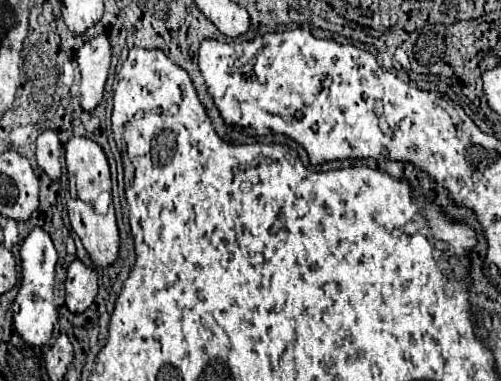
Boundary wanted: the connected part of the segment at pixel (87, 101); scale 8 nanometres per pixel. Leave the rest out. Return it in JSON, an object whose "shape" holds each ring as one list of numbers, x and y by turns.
{"shape":[[99,34,87,40,77,52,77,62,81,70,81,106,89,112,101,102,109,74,111,46,107,36]]}

